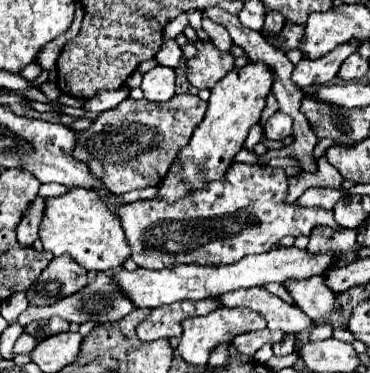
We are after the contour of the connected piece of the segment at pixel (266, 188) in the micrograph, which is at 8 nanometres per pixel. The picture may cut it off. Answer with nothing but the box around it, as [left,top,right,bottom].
[120,162,340,270]

